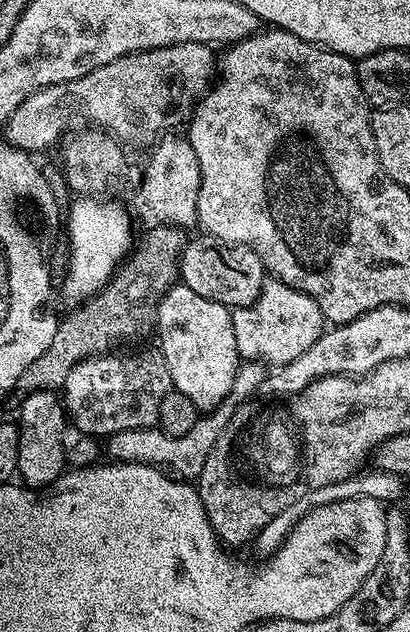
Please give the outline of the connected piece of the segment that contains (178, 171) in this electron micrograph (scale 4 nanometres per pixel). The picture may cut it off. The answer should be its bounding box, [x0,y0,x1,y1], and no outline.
[141,136,201,230]

